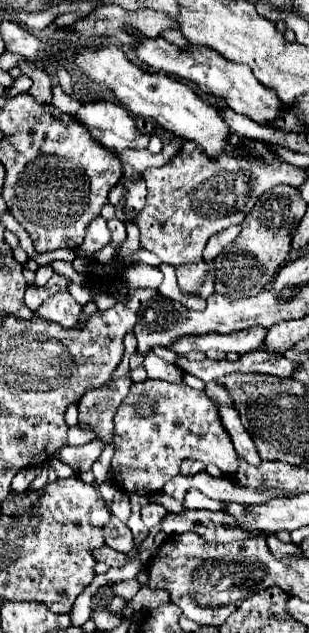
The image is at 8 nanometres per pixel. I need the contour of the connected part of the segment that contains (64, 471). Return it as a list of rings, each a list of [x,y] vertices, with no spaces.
[[[50,457],[50,459],[48,459],[48,465],[50,465],[50,467],[54,467],[54,471],[56,471],[56,475],[58,475],[58,479],[56,479],[56,481],[62,481],[62,479],[66,479],[66,477],[72,477],[72,475],[74,475],[74,469],[72,469],[70,465],[62,463],[62,461],[60,461],[60,459],[56,459],[56,457]]]

